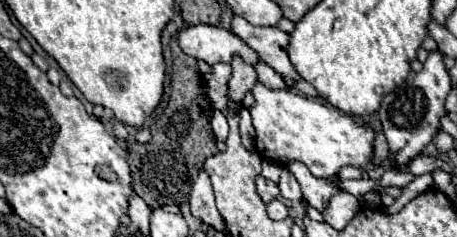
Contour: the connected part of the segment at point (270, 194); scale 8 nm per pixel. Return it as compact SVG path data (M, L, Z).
M257 175L255 189L257 189L257 195L263 199L263 203L269 203L271 199L279 197L279 187L273 181L267 181L263 175Z

